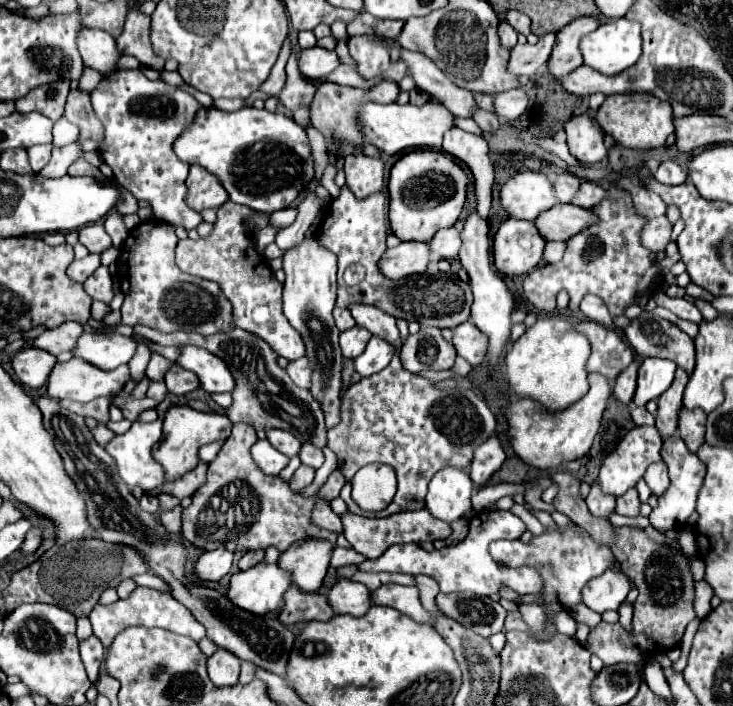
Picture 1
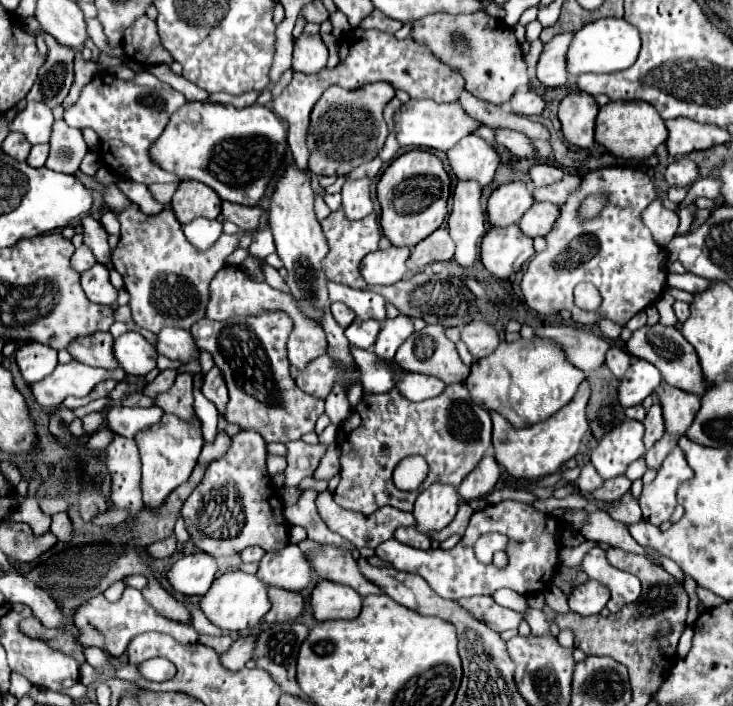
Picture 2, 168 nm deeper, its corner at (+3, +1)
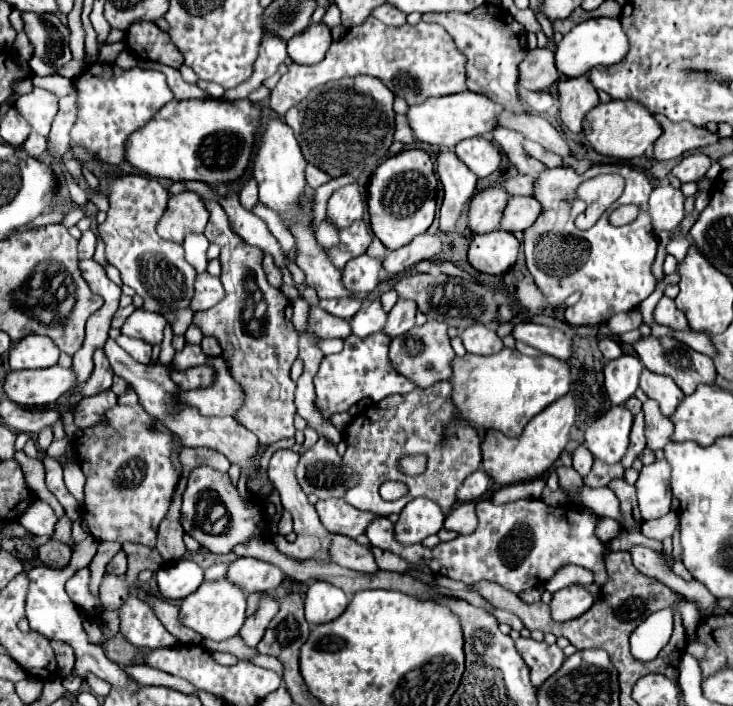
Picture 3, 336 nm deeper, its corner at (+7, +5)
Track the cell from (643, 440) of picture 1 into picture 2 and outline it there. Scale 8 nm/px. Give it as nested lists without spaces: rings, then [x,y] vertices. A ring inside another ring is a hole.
[[[624,420],[616,424],[592,450],[592,464],[596,472],[608,480],[626,472],[628,464],[644,456],[644,426],[638,420]]]

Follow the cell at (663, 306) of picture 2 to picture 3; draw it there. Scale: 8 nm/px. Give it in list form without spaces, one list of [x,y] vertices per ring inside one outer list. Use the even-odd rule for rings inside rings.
[[[682,330],[682,332],[676,332],[674,334],[680,342],[688,344],[690,348],[694,348],[696,352],[702,352],[706,356],[710,356],[712,360],[716,358],[716,346],[710,338],[706,338],[706,334],[700,334],[700,332],[688,332],[688,330]]]

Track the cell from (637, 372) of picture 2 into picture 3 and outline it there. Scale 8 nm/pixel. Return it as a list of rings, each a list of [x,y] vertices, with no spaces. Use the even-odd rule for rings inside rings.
[[[624,354],[604,366],[604,386],[612,404],[624,404],[634,396],[642,370],[642,362],[630,354]]]

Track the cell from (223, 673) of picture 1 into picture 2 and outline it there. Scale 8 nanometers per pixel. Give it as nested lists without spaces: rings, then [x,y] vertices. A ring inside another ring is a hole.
[[[244,636],[244,638],[238,638],[232,648],[222,654],[222,664],[228,668],[228,670],[240,670],[244,668],[244,664],[252,658],[252,652],[256,648],[256,636]]]

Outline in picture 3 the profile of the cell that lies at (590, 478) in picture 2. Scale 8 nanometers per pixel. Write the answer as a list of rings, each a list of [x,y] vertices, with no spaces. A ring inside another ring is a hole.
[[[578,446],[576,452],[574,452],[574,456],[572,456],[572,460],[574,460],[574,470],[576,470],[582,478],[592,470],[594,458],[592,458],[592,454],[590,454],[590,450],[588,450],[586,446]]]

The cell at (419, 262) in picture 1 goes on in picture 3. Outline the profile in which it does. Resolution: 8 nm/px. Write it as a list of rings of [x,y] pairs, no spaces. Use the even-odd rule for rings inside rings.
[[[362,254],[358,258],[352,258],[342,270],[344,286],[354,292],[372,292],[380,284],[380,272],[382,272],[382,258]]]

